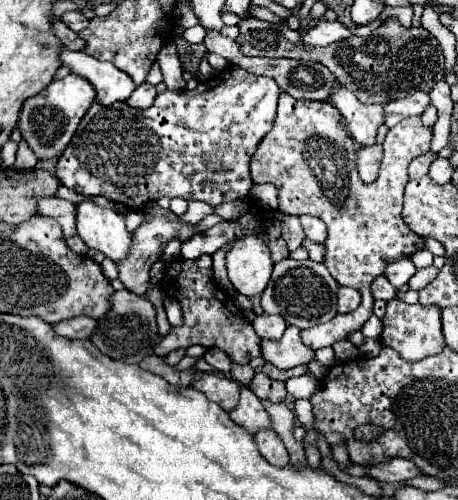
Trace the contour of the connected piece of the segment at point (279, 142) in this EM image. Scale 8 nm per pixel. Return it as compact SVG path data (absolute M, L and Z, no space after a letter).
M281 93L279 97L279 111L273 123L273 129L261 139L255 155L251 157L251 177L253 183L273 183L279 187L279 209L287 215L315 215L323 219L327 225L327 239L325 239L325 267L329 273L337 279L339 285L353 287L361 293L361 305L357 311L347 314L337 314L333 321L315 325L301 331L301 339L307 343L307 347L313 347L315 351L321 347L331 347L333 343L347 339L349 333L359 331L365 321L373 315L373 295L371 295L371 281L377 275L383 275L385 267L389 263L395 263L401 257L409 257L415 251L423 247L423 237L415 235L401 217L403 209L403 189L407 183L407 167L411 159L417 155L429 151L433 131L427 127L421 117L407 117L395 127L389 129L385 137L385 153L381 161L381 173L373 185L367 185L357 175L355 165L355 151L357 145L349 135L345 135L345 127L341 125L341 115L335 107L329 103L315 103L315 101L303 101L293 99L287 93Z

